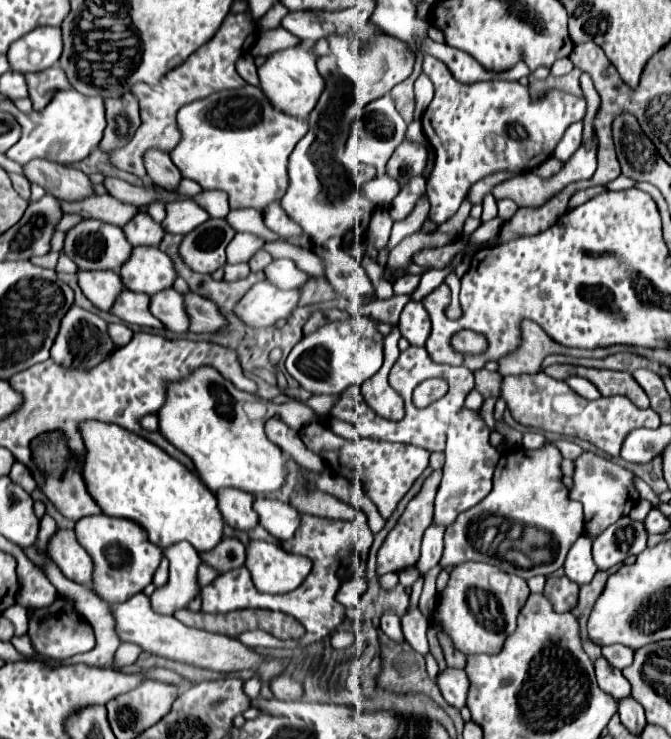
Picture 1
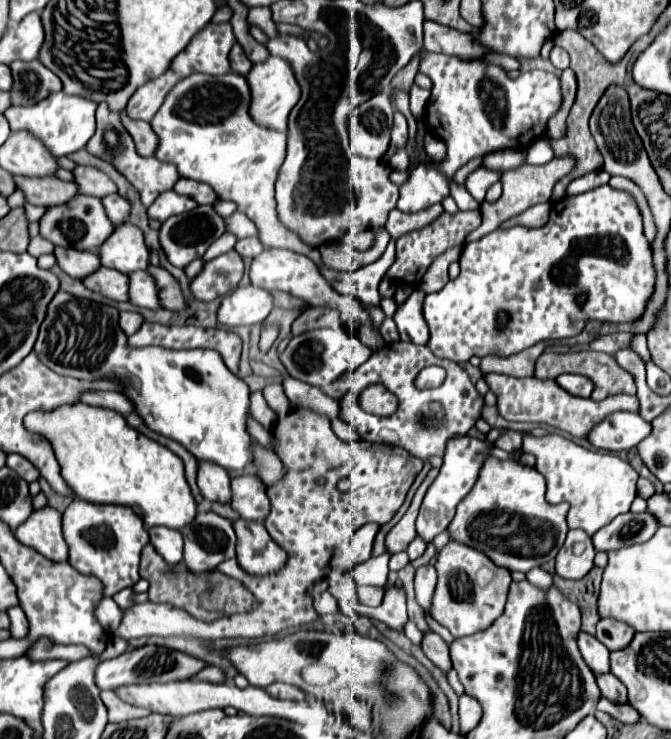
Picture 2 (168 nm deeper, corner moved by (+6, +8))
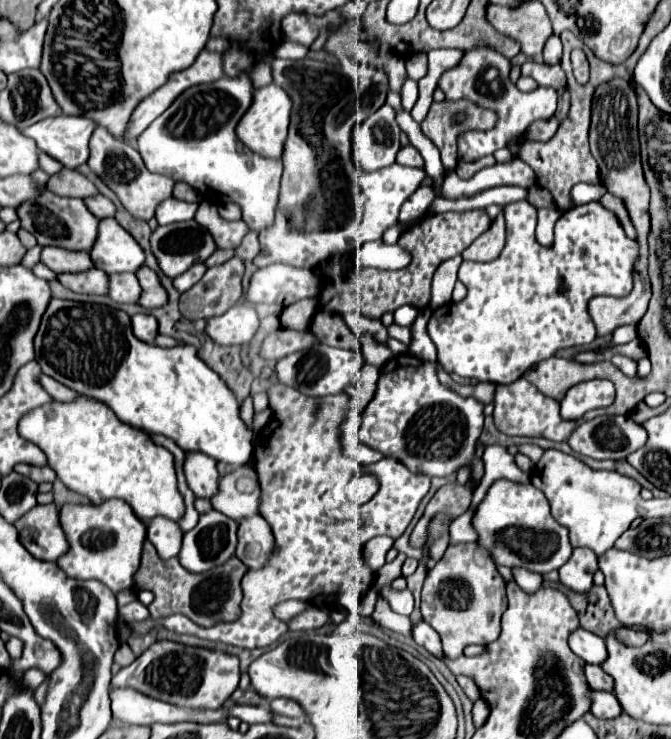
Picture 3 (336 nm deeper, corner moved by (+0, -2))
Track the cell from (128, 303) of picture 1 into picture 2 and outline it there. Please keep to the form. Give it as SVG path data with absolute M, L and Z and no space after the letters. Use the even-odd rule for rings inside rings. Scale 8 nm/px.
M101 268L101 270L97 270L97 274L91 274L89 278L85 278L83 284L89 290L99 292L109 300L129 302L129 276L121 274L117 270Z

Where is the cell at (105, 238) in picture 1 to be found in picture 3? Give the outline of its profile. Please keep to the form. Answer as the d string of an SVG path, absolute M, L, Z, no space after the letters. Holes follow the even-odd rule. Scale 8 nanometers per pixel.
M43 186L35 198L29 198L17 206L17 216L21 228L31 232L37 238L39 246L61 246L67 250L91 250L91 244L97 238L99 218L91 216L83 200L79 198L59 198Z

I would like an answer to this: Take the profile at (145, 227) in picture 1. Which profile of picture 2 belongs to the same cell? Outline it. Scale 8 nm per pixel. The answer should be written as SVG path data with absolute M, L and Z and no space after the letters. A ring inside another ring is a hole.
M109 194L101 202L103 202L105 212L109 214L109 220L113 222L113 226L121 226L121 224L125 224L129 220L131 204L125 198L121 198L119 194Z

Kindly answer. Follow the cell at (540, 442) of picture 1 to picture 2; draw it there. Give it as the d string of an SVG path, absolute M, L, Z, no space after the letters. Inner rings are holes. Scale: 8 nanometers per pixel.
M523 432L523 452L535 454L535 468L547 480L547 500L551 504L559 504L563 500L569 502L569 528L581 528L589 536L593 536L601 526L609 524L621 512L627 512L637 496L637 472L629 462L615 454L593 452L569 438L563 438L561 434L533 436L529 432Z

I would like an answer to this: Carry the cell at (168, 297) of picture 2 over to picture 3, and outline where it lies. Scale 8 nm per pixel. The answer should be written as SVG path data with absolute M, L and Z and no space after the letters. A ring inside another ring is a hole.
M143 264L141 268L137 268L135 276L137 276L139 284L141 284L141 296L137 300L139 306L143 306L143 308L159 308L159 306L163 306L167 302L167 294L163 290L163 286L159 284L157 274L149 266Z

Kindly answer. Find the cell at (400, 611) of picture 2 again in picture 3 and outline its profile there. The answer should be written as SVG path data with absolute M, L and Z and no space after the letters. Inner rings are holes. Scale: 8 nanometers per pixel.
M385 586L385 588L379 590L379 594L383 598L387 598L393 612L405 614L405 616L409 616L413 612L413 594L407 588L405 590L395 590L391 586Z

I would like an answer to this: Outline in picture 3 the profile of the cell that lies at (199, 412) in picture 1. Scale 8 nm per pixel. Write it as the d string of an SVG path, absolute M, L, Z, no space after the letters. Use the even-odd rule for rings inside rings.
M53 298L41 316L39 330L35 334L35 360L41 372L65 384L67 388L81 392L83 396L105 402L121 422L145 430L147 434L163 434L185 452L203 452L217 462L243 466L251 460L253 432L239 416L239 402L225 382L197 356L191 344L179 344L173 348L161 348L135 338L131 320L123 310Z

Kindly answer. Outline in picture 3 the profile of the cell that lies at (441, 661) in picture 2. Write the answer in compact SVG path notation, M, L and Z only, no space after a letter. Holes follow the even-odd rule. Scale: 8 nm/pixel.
M425 620L413 624L413 630L411 630L411 632L413 632L413 640L415 640L419 646L427 648L433 656L441 658L443 650L441 650L441 644L439 644L439 634L437 634Z

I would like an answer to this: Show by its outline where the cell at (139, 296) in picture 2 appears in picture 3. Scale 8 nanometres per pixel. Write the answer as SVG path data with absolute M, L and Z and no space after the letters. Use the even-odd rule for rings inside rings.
M121 272L121 274L111 274L109 276L109 292L107 296L115 302L129 302L135 304L139 298L139 282L135 280L135 274L131 272Z

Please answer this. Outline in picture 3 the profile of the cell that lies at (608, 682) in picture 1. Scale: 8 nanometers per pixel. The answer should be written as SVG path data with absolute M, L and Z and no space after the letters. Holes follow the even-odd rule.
M577 628L569 636L569 648L587 664L601 664L607 658L607 650L603 644L603 638L595 636L593 632L587 632L583 628Z

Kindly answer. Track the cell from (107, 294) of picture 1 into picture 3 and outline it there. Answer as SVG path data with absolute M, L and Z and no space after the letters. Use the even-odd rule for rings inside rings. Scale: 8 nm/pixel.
M43 246L41 250L41 262L51 268L55 274L61 272L83 272L93 268L93 262L89 258L89 252L73 252L57 246Z

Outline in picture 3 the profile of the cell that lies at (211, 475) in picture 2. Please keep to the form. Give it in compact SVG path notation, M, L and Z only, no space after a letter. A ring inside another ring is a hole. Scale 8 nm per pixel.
M185 452L183 472L189 488L197 498L211 498L215 494L219 482L215 466L217 462L211 460L211 456L203 456L203 452Z

